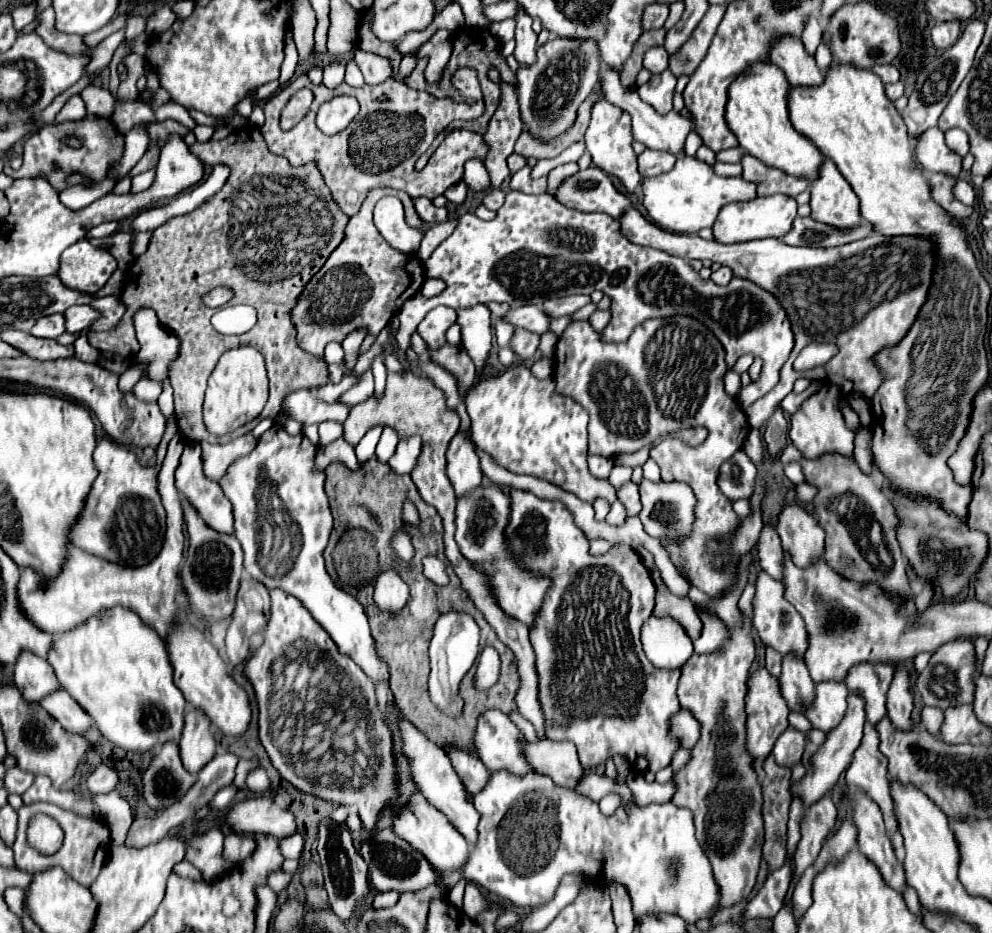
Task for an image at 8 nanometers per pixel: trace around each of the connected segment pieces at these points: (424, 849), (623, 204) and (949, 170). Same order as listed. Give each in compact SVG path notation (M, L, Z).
M415 794L411 798L411 804L393 820L393 826L395 826L395 834L399 838L405 838L413 848L417 848L423 856L427 856L429 864L441 874L461 870L469 860L467 840L455 830L455 826L451 826L445 814L441 814L423 798L423 794Z
M589 166L565 180L555 198L567 208L577 208L581 212L605 212L615 220L623 216L623 210L631 208L631 198L619 192L611 178L597 166Z
M937 126L917 138L915 154L919 164L929 172L945 172L949 176L959 176L961 172L961 158L947 148L943 132Z

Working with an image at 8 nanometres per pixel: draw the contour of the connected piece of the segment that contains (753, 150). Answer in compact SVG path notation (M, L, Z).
M761 62L753 64L747 74L741 74L731 84L727 102L727 124L731 130L735 130L739 146L743 146L747 154L759 158L763 164L785 170L791 176L817 180L825 158L807 136L793 128L787 110L789 90L791 84L777 66L763 66Z

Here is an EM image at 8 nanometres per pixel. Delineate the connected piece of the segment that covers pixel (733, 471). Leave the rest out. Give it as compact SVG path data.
M739 450L735 456L731 456L727 462L723 462L717 484L731 502L737 502L737 500L749 498L753 494L755 476L757 476L757 468L751 464L747 454L743 450Z

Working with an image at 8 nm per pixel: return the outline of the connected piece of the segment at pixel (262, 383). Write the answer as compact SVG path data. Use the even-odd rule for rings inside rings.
M251 346L227 350L207 381L203 403L203 420L211 434L227 434L255 420L263 410L269 395L269 380L263 356Z

